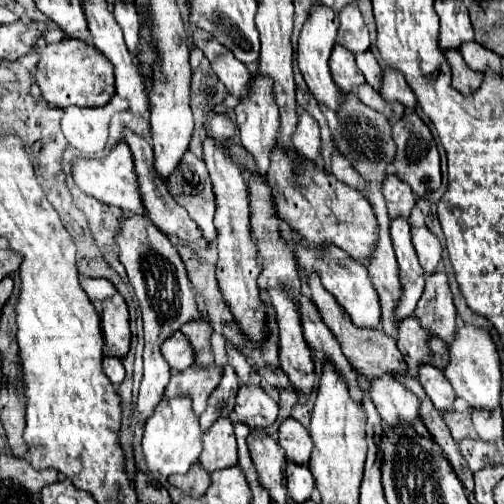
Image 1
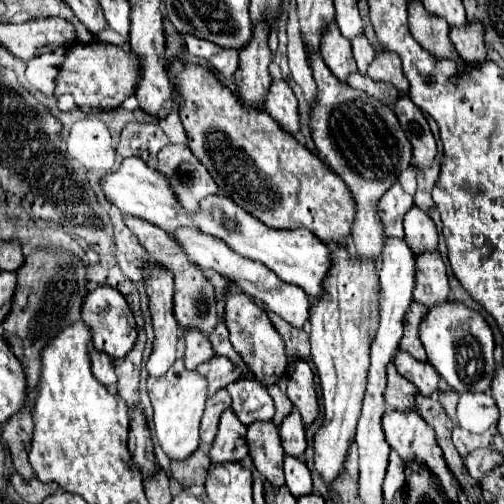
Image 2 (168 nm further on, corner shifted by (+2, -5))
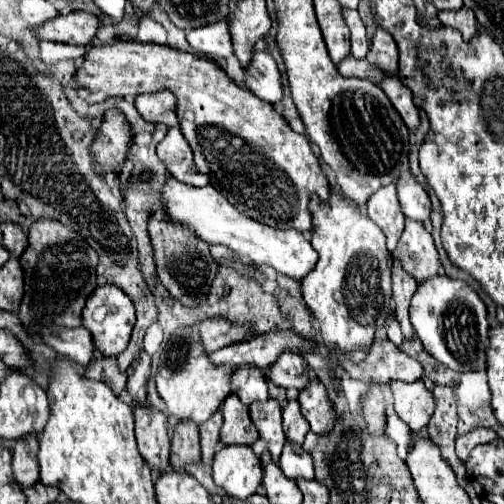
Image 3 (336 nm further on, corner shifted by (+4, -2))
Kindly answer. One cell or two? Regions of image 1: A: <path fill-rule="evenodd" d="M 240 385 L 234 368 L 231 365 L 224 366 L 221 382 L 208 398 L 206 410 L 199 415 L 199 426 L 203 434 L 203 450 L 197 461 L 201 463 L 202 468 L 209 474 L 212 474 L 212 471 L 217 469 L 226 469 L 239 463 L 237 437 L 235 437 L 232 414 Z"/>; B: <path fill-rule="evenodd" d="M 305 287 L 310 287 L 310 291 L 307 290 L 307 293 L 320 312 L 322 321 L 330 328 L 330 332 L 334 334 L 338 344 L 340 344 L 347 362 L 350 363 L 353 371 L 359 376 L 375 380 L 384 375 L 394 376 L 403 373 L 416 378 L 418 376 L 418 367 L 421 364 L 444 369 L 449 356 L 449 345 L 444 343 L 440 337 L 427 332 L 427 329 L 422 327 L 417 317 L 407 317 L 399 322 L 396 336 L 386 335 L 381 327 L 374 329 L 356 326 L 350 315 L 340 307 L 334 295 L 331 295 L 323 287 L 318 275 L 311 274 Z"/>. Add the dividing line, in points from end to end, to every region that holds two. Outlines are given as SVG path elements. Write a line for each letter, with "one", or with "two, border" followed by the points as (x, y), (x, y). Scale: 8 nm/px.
A: two, border (231, 417), (220, 417), (206, 432), (202, 433)
B: two, border (396, 336), (397, 349), (406, 365), (407, 373)

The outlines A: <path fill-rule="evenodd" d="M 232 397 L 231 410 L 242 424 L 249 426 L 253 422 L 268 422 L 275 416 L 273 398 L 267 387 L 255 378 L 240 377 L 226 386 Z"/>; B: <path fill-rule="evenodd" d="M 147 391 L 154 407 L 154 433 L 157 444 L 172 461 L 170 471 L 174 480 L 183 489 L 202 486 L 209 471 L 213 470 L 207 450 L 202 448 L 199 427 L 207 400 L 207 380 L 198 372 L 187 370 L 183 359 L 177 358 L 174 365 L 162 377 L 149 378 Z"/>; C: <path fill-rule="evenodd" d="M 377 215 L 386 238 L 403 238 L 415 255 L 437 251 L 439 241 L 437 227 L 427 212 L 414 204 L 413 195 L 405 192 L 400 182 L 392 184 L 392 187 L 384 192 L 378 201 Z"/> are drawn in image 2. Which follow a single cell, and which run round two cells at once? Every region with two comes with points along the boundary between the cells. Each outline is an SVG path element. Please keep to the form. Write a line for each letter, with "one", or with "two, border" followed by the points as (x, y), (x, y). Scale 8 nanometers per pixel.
A: one
B: two, border (201, 448), (196, 449), (185, 459), (172, 461)
C: two, border (414, 205), (403, 216), (403, 238)

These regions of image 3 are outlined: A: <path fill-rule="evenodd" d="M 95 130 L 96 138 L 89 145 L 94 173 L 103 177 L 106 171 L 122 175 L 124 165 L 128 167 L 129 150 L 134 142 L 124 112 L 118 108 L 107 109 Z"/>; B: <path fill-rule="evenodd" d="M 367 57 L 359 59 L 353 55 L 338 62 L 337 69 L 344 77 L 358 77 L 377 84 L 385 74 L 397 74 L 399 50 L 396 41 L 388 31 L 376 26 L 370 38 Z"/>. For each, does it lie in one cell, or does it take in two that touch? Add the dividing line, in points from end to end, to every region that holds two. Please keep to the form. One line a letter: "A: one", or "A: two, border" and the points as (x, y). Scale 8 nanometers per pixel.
A: one
B: two, border (367, 57), (366, 59), (370, 63), (375, 64), (385, 73)

